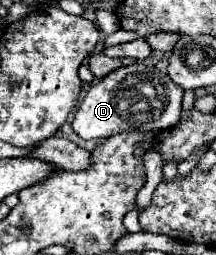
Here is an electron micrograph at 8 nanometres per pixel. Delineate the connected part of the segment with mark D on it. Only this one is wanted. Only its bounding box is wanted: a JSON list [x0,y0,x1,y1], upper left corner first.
[71,62,183,140]

